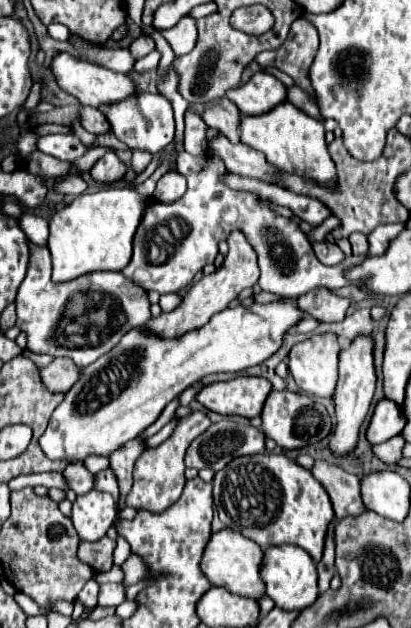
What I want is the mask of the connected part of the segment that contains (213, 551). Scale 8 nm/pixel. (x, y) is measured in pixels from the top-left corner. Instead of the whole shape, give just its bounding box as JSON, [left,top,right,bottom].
[201,529,265,601]

